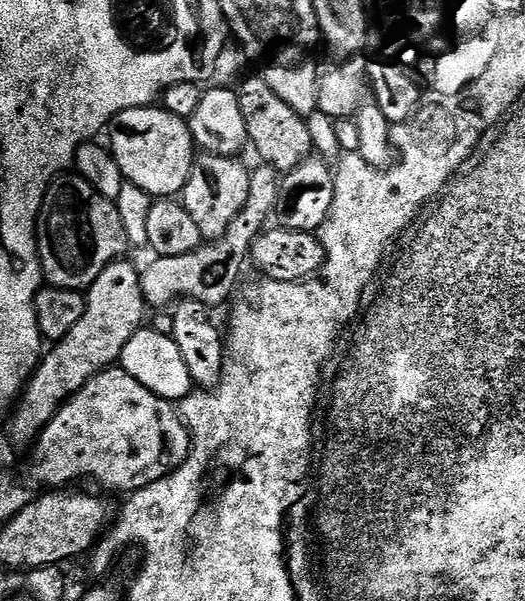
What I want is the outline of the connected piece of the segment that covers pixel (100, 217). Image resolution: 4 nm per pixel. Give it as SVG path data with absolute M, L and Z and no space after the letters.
M76 173L62 174L49 184L37 215L37 256L41 258L41 274L48 286L84 292L108 263L116 263L124 256L121 254L125 249L123 221L114 200L103 197Z

